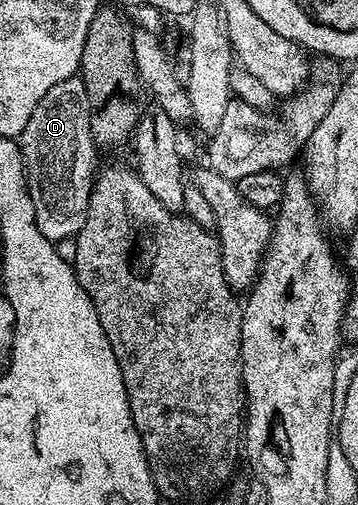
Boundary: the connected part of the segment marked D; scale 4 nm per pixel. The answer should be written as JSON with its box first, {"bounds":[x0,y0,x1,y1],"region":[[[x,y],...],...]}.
{"bounds":[20,75,96,243],"region":[[[78,75],[69,77],[64,83],[56,83],[36,103],[36,111],[32,111],[32,119],[28,119],[28,127],[24,127],[20,138],[36,227],[40,227],[44,239],[55,243],[77,237],[88,215],[96,176],[96,146],[90,130],[90,114],[84,83]]]}

